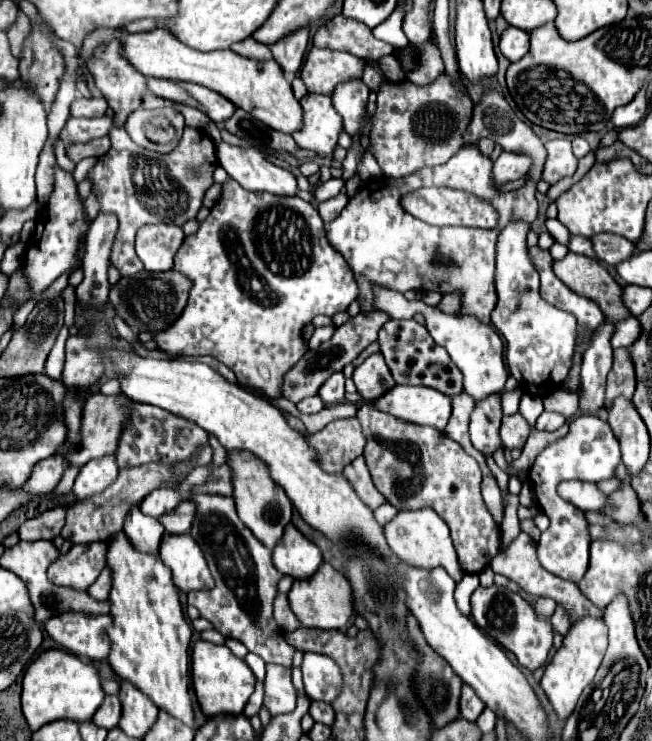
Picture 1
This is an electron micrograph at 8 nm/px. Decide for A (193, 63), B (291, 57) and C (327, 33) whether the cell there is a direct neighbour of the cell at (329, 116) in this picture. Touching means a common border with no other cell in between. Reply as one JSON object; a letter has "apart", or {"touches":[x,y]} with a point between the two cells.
{"A":{"touches":[303,118]},"B":"apart","C":"apart"}

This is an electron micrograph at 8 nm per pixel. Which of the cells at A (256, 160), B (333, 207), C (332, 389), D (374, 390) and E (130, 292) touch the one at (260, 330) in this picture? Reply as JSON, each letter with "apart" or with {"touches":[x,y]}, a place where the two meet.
{"A":{"touches":[259,191]},"B":{"touches":[320,215]},"C":"apart","D":"apart","E":{"touches":[186,302]}}

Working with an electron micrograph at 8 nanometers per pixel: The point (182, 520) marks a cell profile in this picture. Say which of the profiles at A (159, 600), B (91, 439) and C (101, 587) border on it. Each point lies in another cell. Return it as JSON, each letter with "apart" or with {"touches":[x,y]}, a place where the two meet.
{"A":"apart","B":"apart","C":"apart"}

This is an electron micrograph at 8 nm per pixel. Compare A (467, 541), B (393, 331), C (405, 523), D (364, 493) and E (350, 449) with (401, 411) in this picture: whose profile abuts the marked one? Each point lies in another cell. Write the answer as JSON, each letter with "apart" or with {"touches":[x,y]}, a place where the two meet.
{"A":{"touches":[405,419]},"B":{"touches":[426,385]},"C":"apart","D":"apart","E":"apart"}

